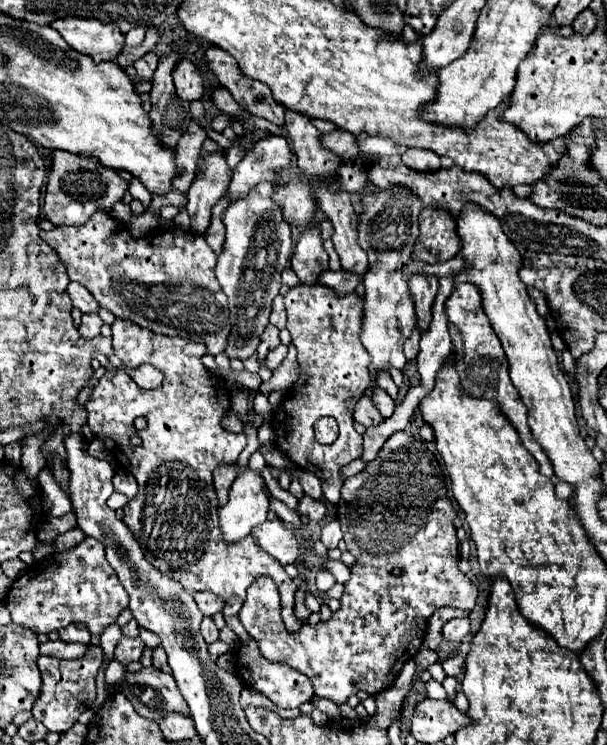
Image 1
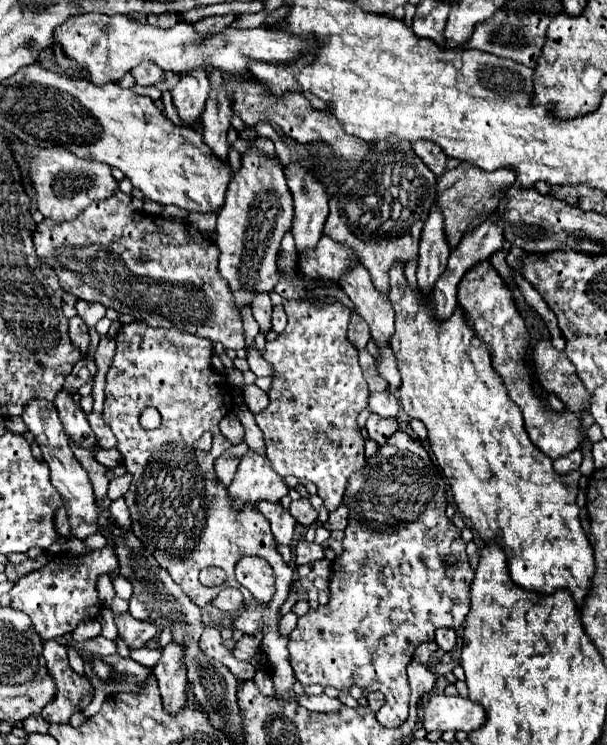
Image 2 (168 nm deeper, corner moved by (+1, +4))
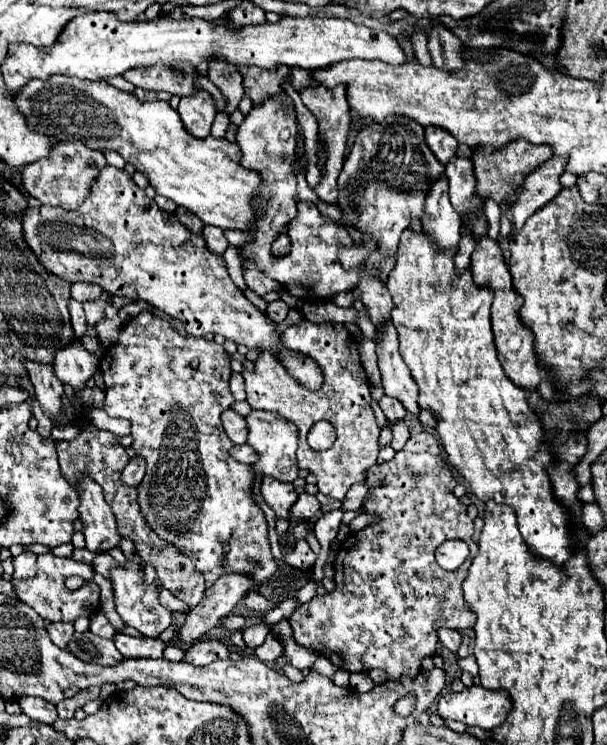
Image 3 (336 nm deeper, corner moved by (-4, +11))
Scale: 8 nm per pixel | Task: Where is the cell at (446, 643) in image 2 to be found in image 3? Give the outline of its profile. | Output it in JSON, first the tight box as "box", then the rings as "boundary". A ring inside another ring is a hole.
{"box":[439,628,461,654],"boundary":[[[439,628],[439,640],[443,642],[445,648],[449,648],[453,654],[459,650],[461,646],[461,634],[457,630],[449,630],[449,628]]]}

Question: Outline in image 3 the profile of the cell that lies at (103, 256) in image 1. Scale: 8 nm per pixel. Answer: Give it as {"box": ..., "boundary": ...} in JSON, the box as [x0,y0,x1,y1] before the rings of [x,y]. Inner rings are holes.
{"box":[23,166,323,390],"boundary":[[[105,166],[91,184],[87,200],[77,210],[67,212],[63,208],[53,208],[53,206],[25,208],[23,238],[27,240],[27,246],[35,252],[39,262],[47,268],[47,272],[67,282],[99,284],[105,292],[111,292],[115,296],[143,300],[163,310],[171,318],[181,320],[189,336],[201,338],[207,334],[221,334],[225,340],[243,344],[247,348],[255,348],[259,352],[271,350],[271,354],[275,354],[279,362],[287,366],[287,372],[293,374],[293,380],[305,386],[307,390],[319,390],[323,384],[323,374],[319,364],[309,356],[283,348],[281,332],[277,330],[275,322],[271,322],[265,312],[261,312],[243,296],[243,292],[229,278],[225,260],[207,250],[205,238],[189,232],[175,214],[163,212],[155,204],[155,200],[149,198],[145,190],[141,190],[129,174],[125,174],[125,170]]]}

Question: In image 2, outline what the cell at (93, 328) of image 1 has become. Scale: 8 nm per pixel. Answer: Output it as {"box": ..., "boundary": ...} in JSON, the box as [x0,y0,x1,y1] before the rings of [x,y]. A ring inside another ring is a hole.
{"box":[76,301,106,327],"boundary":[[[78,301],[76,309],[88,327],[94,327],[104,317],[104,311],[106,311],[102,303],[88,303],[88,301]]]}

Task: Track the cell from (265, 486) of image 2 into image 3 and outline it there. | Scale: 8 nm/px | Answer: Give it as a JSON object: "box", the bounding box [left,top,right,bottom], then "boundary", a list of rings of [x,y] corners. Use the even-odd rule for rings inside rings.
{"box":[245,410,299,482],"boundary":[[[251,410],[249,416],[245,416],[249,436],[247,444],[259,452],[259,460],[251,466],[253,472],[261,472],[263,476],[273,476],[281,482],[293,482],[299,474],[297,466],[297,436],[299,430],[295,424],[289,424],[289,420],[283,420],[283,416],[275,416],[275,412],[263,412],[263,410]]]}

